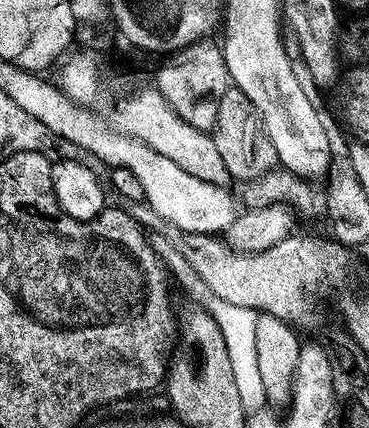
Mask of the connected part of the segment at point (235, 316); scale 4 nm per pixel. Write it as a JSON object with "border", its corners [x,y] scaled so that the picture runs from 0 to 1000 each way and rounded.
{"border":[[[493,584],[469,586],[447,600],[450,621],[469,640],[472,654],[501,675],[512,675],[531,710],[547,713],[575,738],[593,762],[593,773],[604,780],[604,797],[615,808],[623,832],[626,867],[634,869],[637,900],[648,911],[648,928],[659,937],[667,963],[694,963],[715,949],[721,939],[713,895],[696,860],[696,818],[691,808],[691,755],[699,729],[680,717],[618,708],[615,701],[583,689],[561,661],[539,647],[518,614],[507,607]]]}

